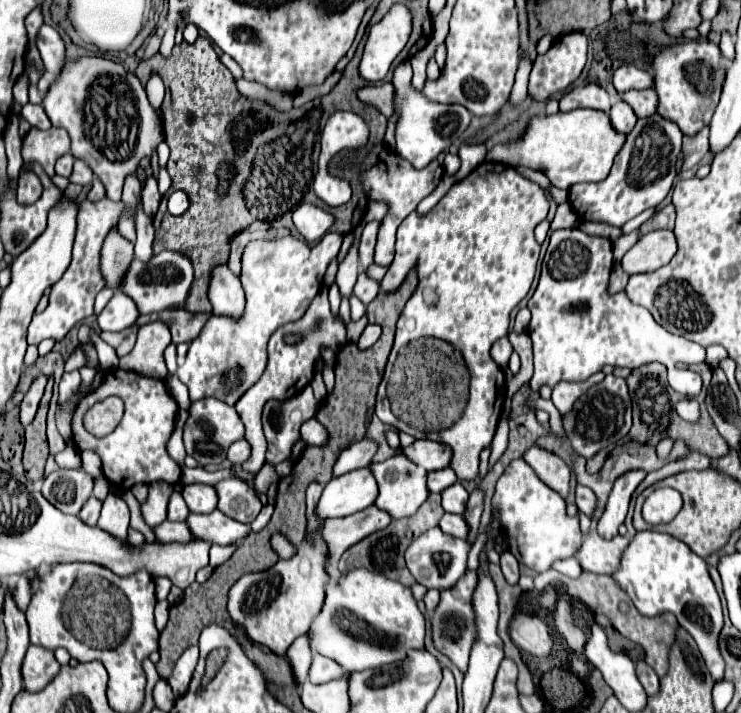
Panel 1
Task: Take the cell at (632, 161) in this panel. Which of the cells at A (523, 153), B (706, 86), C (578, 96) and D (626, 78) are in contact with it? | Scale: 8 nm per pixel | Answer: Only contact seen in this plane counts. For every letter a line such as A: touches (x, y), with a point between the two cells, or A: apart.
A: touches (608, 172)
B: touches (672, 121)
C: apart
D: apart

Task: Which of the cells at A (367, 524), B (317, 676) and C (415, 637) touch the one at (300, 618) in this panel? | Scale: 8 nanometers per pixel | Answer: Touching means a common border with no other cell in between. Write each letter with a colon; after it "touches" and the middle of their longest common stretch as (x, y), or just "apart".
A: touches (325, 545)
B: apart
C: touches (321, 607)

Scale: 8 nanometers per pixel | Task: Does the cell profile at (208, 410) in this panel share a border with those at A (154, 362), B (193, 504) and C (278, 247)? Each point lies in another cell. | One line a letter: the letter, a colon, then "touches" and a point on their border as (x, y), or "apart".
A: apart
B: apart
C: touches (216, 399)

